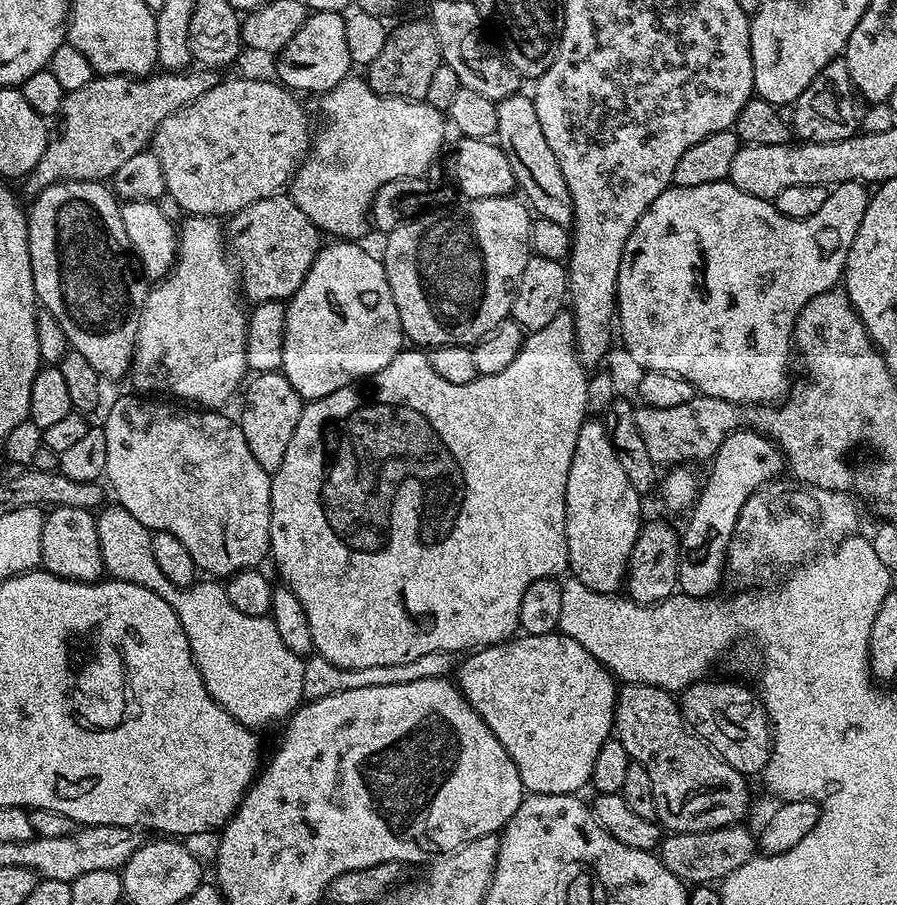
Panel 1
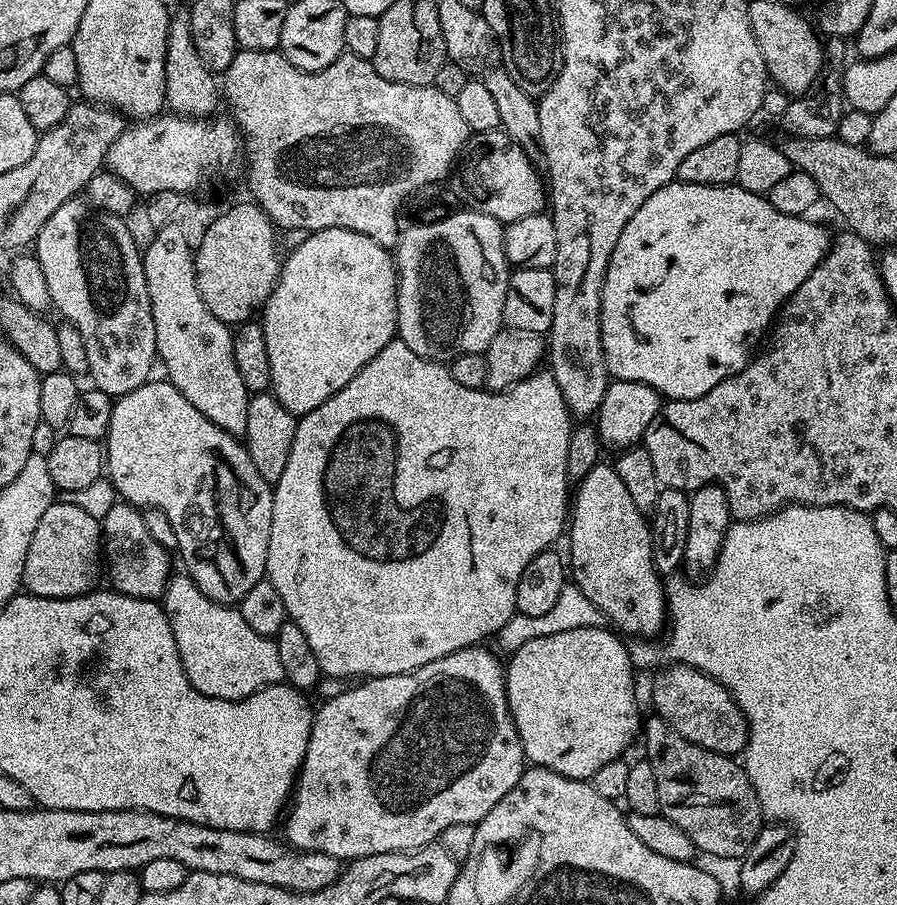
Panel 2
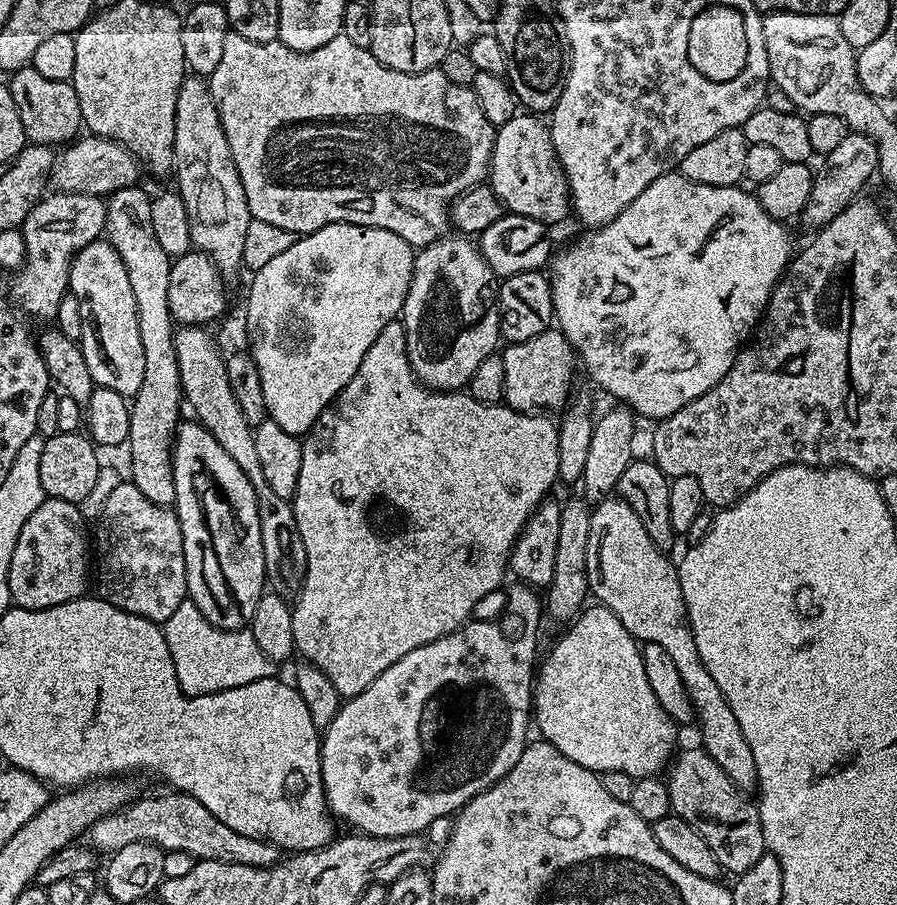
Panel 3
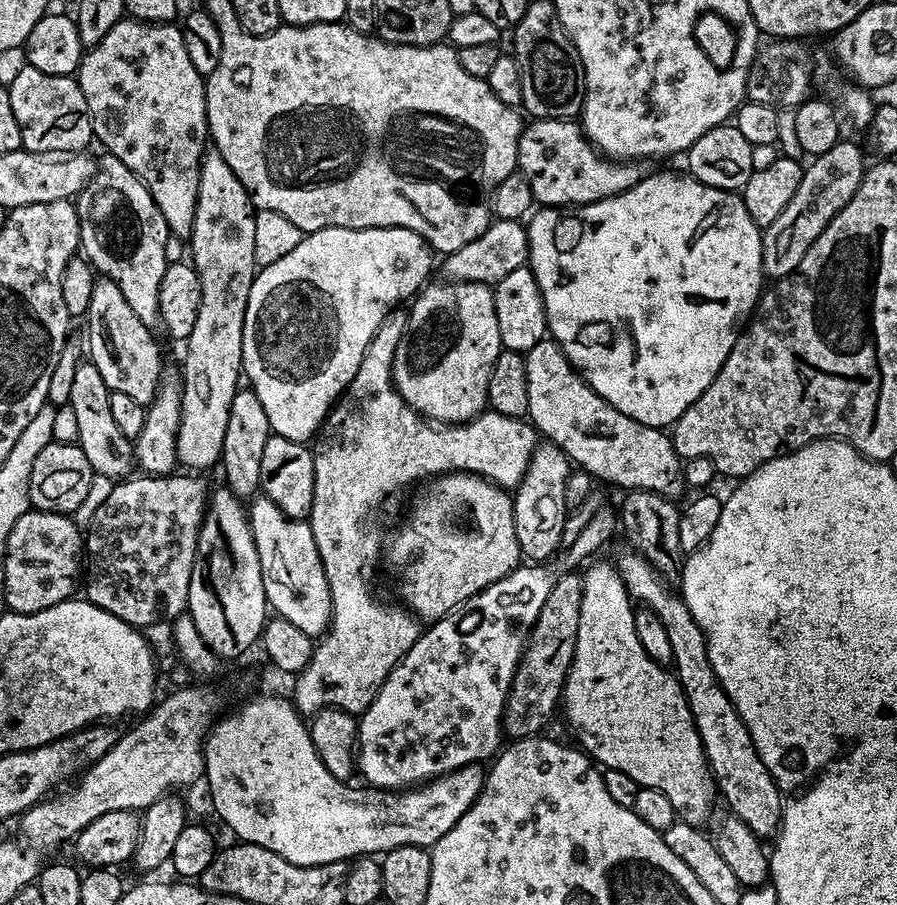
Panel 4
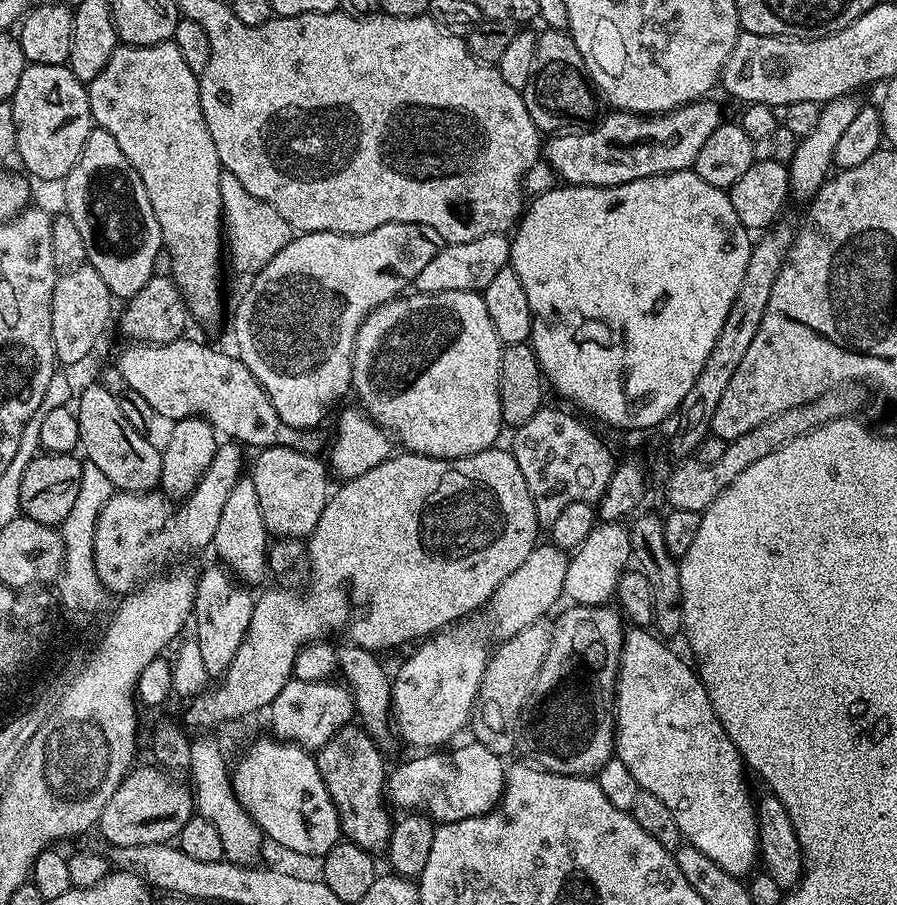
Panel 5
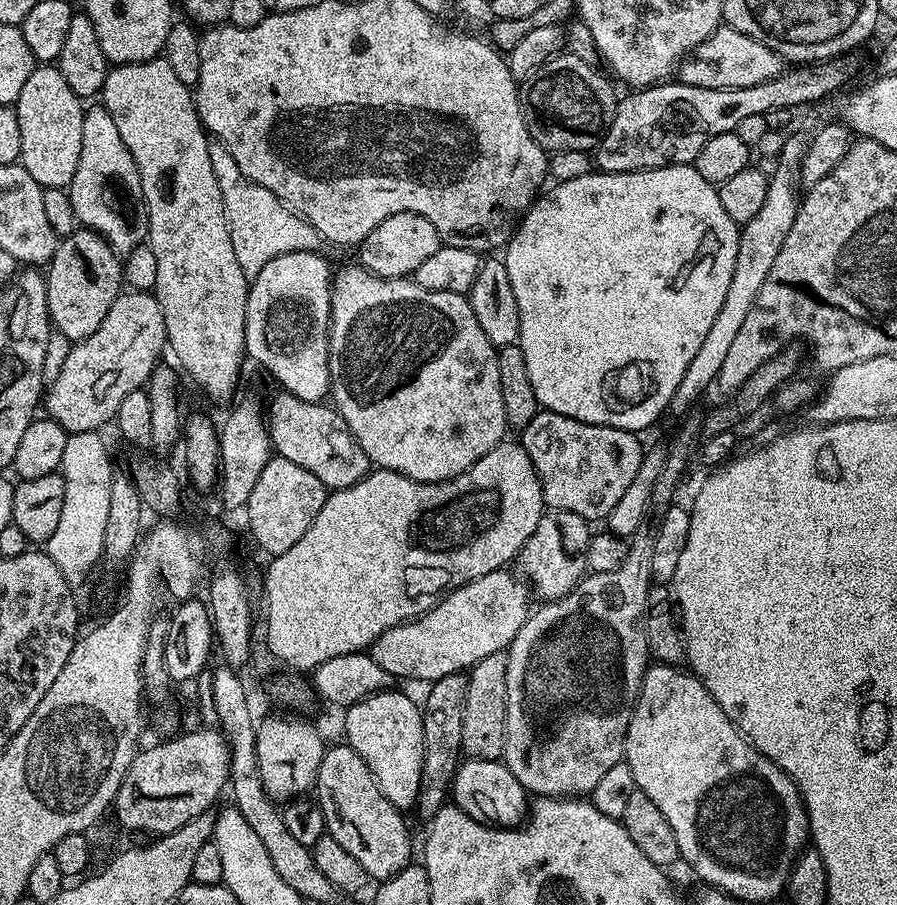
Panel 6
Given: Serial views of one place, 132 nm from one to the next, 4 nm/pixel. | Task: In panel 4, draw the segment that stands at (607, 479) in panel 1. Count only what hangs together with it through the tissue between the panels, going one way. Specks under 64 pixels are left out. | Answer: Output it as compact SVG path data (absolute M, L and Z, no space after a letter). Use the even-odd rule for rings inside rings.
M627 550L614 560L616 571L624 583L628 595L637 605L649 608L666 626L670 637L674 675L679 680L694 718L694 726L702 738L704 753L708 759L708 769L716 781L719 795L733 812L754 834L761 838L775 837L780 830L784 798L776 785L776 777L770 774L767 763L760 757L760 749L750 738L750 730L734 710L730 698L722 690L714 670L710 666L706 638L698 626L696 617L690 614L683 595L671 592L669 585L657 576L656 569L646 562L646 558L635 550Z

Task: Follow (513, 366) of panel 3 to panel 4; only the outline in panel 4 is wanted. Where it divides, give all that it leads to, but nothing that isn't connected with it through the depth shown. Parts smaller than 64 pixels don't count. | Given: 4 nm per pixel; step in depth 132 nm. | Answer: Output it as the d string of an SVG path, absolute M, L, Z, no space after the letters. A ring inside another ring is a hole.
M539 340L523 357L527 419L547 443L557 444L579 471L588 473L593 481L617 484L620 490L650 490L669 498L686 492L682 461L667 431L634 422L622 410L614 410L580 377L555 340Z

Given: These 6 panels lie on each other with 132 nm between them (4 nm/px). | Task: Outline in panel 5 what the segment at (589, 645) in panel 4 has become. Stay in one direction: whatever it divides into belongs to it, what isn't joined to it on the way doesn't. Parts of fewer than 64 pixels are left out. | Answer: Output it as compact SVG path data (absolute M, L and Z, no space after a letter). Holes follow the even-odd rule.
M600 522L590 530L579 548L571 553L566 566L564 593L572 604L585 604L591 608L604 606L615 597L620 576L632 560L632 534L623 523ZM632 626L624 633L614 697L615 755L626 762L630 774L634 774L634 782L638 782L643 791L666 802L670 814L674 814L674 822L678 822L681 837L687 843L702 850L712 862L718 862L722 870L747 877L753 871L751 868L758 864L758 808L752 805L752 796L748 793L744 757L714 714L695 667L675 656L663 643L667 644L659 635L643 628Z

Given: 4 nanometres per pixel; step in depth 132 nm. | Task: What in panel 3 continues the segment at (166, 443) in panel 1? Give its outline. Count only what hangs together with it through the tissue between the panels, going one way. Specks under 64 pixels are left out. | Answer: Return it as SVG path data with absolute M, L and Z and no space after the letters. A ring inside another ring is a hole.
M198 422L179 425L172 445L172 473L174 474L174 511L182 526L184 557L188 571L188 596L206 614L214 626L222 630L239 632L247 629L254 618L254 610L266 591L262 530L258 516L258 498L250 478L242 474L238 462L218 446L214 434L210 434Z

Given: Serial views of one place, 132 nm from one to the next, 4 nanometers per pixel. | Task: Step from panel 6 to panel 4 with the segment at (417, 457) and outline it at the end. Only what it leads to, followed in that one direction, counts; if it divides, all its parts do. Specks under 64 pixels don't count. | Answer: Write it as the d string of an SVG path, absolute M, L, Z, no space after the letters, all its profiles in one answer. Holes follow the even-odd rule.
M461 280L443 283L429 283L411 301L402 358L392 363L392 384L400 397L421 416L442 424L465 424L485 411L490 370L494 370L494 362L503 351L501 334L498 333L498 318L495 317L494 298L489 285Z

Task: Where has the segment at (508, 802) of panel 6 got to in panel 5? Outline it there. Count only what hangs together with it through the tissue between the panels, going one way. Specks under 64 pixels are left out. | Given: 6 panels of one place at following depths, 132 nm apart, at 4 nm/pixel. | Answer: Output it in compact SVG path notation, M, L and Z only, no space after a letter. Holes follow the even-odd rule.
M469 743L439 754L420 754L417 760L408 760L393 772L391 769L386 780L386 796L391 807L401 808L404 814L426 813L437 825L473 820L492 811L504 792L505 765L500 765L503 764L501 757L495 756L486 746Z

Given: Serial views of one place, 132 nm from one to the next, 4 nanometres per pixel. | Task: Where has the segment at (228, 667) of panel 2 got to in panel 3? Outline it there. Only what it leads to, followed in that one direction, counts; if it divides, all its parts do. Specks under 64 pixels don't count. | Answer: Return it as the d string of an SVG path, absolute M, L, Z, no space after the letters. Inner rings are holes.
M185 598L182 606L178 606L178 610L174 610L174 614L170 619L164 621L162 627L166 646L170 646L174 674L178 674L180 689L184 691L185 696L214 694L222 690L230 690L234 686L246 686L246 682L258 682L262 678L273 675L273 661L269 660L266 654L262 654L262 649L258 646L258 642L254 642L251 631L235 632L214 626L208 621L206 614L202 614L202 610L198 610L198 606L191 598Z

